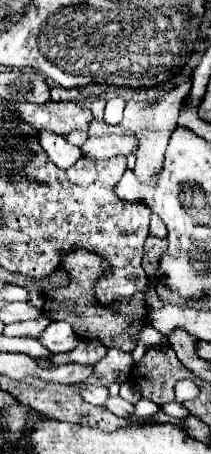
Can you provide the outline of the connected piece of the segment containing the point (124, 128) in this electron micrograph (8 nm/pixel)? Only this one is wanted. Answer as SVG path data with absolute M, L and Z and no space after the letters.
M184 78L174 90L170 90L168 94L164 94L158 102L154 104L146 104L146 102L128 102L126 110L124 110L124 120L118 124L122 134L136 134L136 138L140 140L140 146L136 150L136 166L134 166L134 174L140 182L152 178L154 174L160 172L162 162L164 162L164 152L166 152L166 144L168 138L172 134L172 130L178 126L178 110L180 110L180 102L184 100L184 94L190 92L190 80Z

